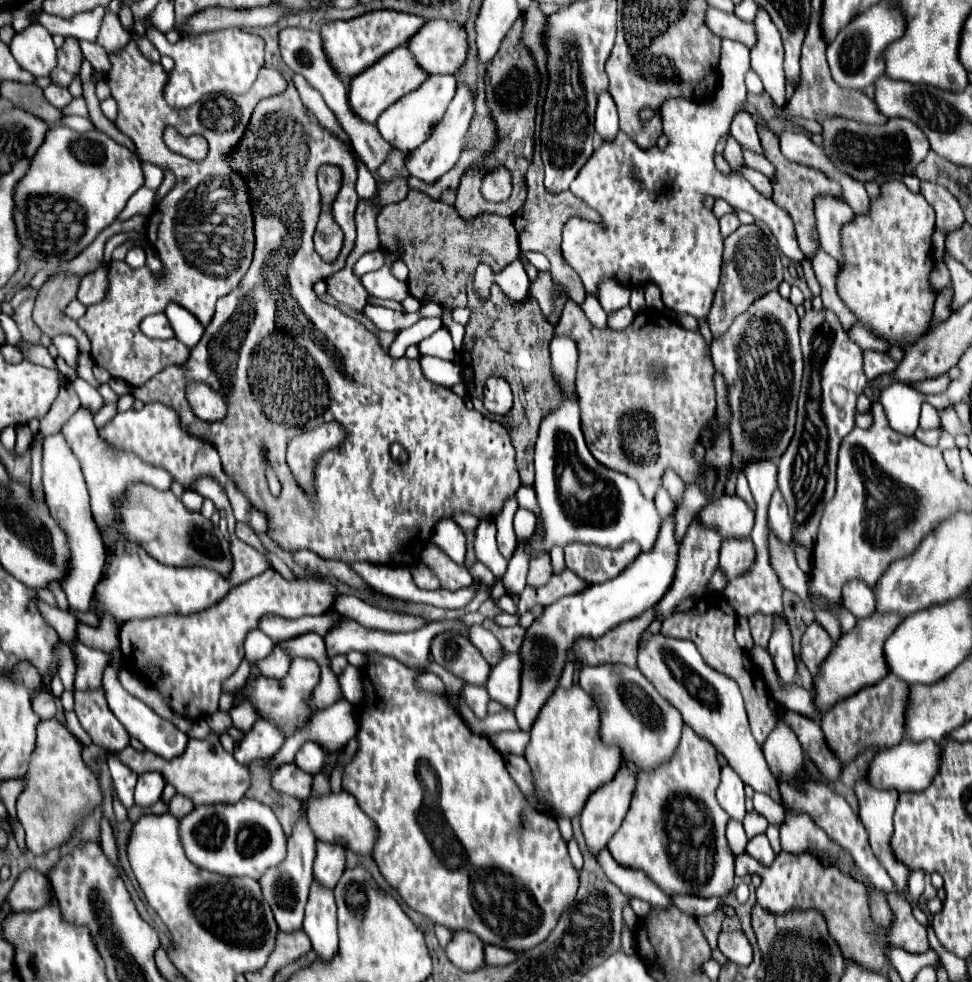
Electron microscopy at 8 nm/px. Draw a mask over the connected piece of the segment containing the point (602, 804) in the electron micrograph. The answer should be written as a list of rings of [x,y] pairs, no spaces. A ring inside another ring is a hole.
[[[628,762],[628,768],[620,768],[618,774],[614,776],[612,782],[604,784],[602,788],[598,788],[586,802],[582,814],[580,814],[580,824],[582,824],[582,834],[584,840],[588,844],[588,848],[592,850],[592,854],[596,856],[600,850],[608,848],[610,838],[614,836],[614,832],[618,832],[626,812],[628,812],[628,804],[632,798],[632,790],[634,790],[634,772],[638,772],[638,768],[634,764]]]

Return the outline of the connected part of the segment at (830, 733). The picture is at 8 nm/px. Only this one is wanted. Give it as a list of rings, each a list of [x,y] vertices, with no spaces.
[[[888,674],[878,684],[866,686],[850,698],[840,700],[822,714],[820,726],[826,738],[828,748],[836,754],[842,764],[852,762],[860,752],[876,746],[876,748],[890,748],[900,744],[904,738],[904,704],[906,704],[908,686],[898,680],[896,676]]]

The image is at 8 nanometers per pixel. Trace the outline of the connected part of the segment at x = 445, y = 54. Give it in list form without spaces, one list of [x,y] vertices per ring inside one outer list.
[[[452,20],[426,22],[406,48],[428,74],[456,74],[466,58],[466,32]]]

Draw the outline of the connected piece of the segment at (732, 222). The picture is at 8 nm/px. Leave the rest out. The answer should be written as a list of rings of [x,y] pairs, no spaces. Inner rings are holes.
[[[724,214],[724,216],[720,218],[720,232],[722,232],[724,238],[730,236],[738,226],[740,226],[740,222],[738,222],[738,218],[736,218],[734,214]]]

